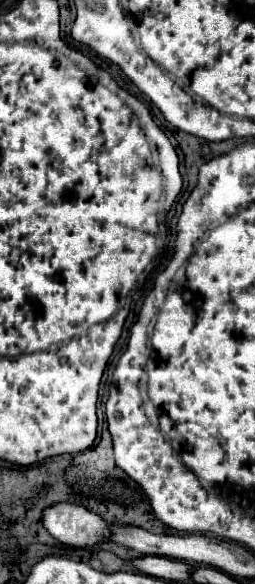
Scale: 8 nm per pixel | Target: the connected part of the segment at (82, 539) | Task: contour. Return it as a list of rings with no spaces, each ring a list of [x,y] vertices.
[[[60,501],[42,511],[42,525],[62,545],[92,547],[112,537],[112,525],[84,505]]]

